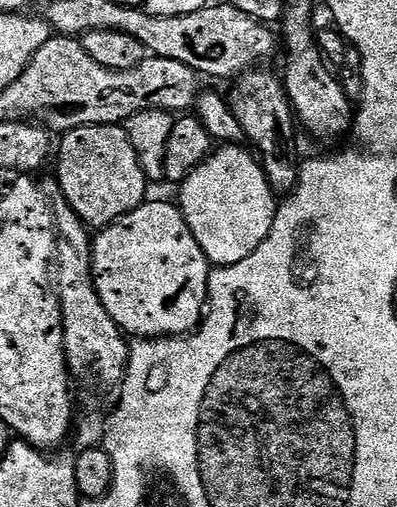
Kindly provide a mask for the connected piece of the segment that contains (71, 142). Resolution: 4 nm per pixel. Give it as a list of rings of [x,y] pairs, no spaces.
[[[124,125],[80,126],[62,138],[61,147],[55,150],[60,195],[86,227],[109,226],[146,201],[147,179]]]

